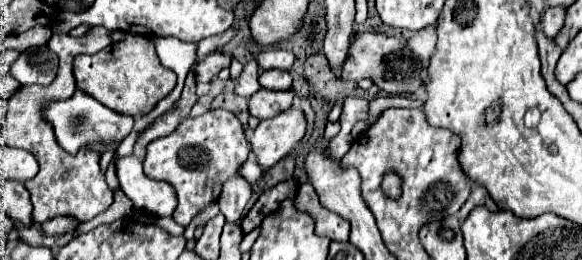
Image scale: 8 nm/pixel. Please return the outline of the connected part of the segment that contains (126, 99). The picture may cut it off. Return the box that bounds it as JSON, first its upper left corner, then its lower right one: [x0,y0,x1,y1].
[73,35,177,115]

